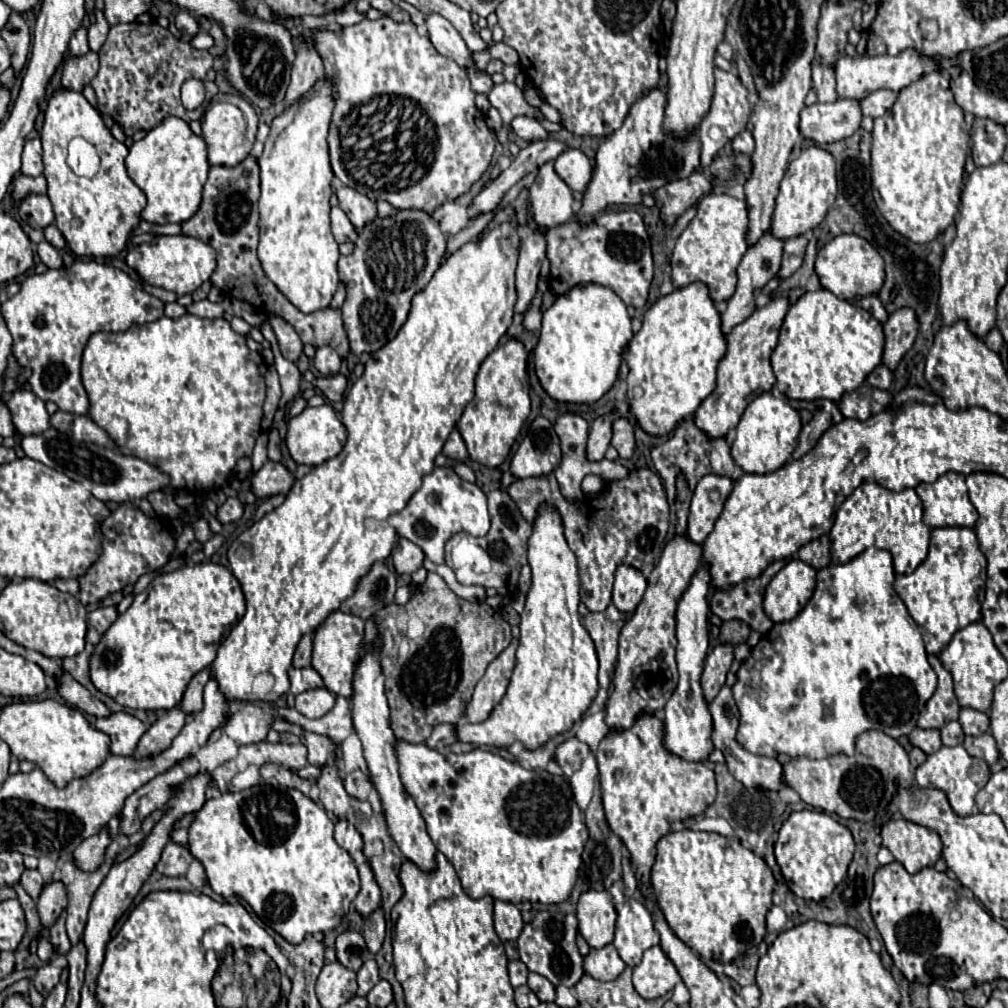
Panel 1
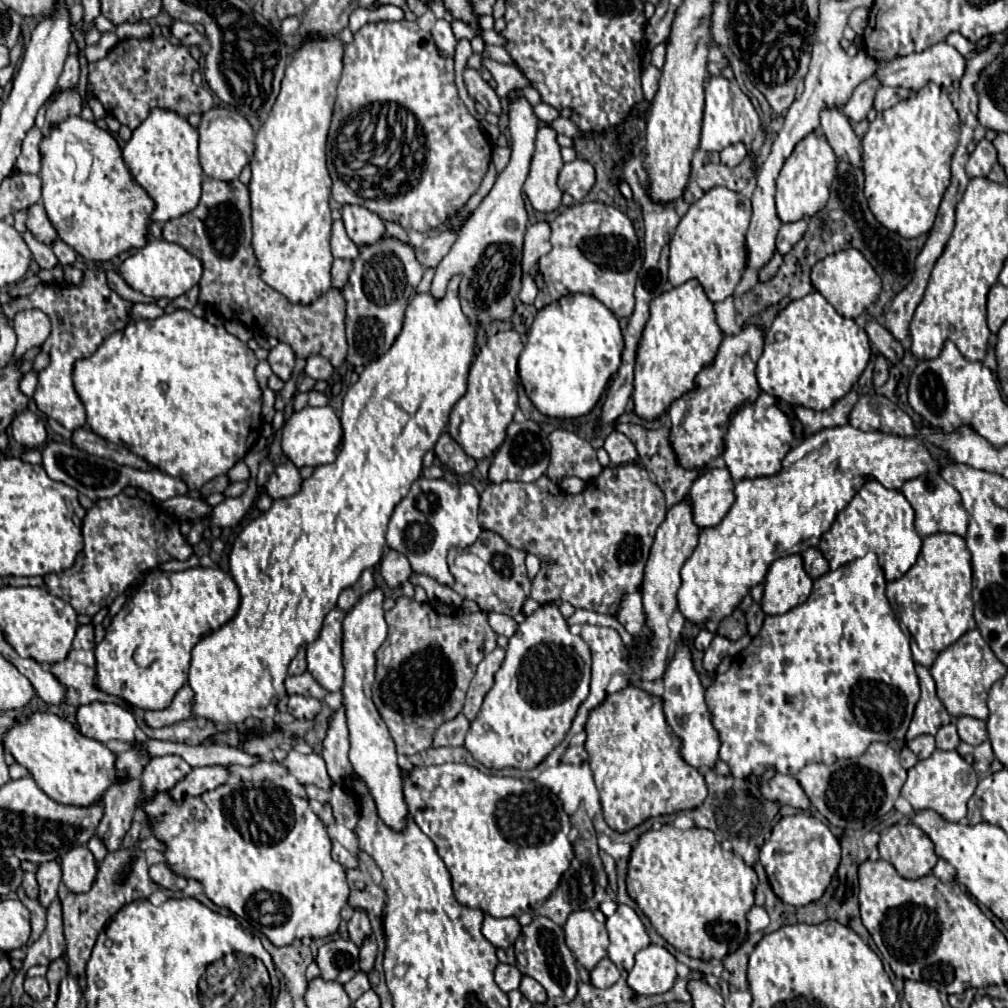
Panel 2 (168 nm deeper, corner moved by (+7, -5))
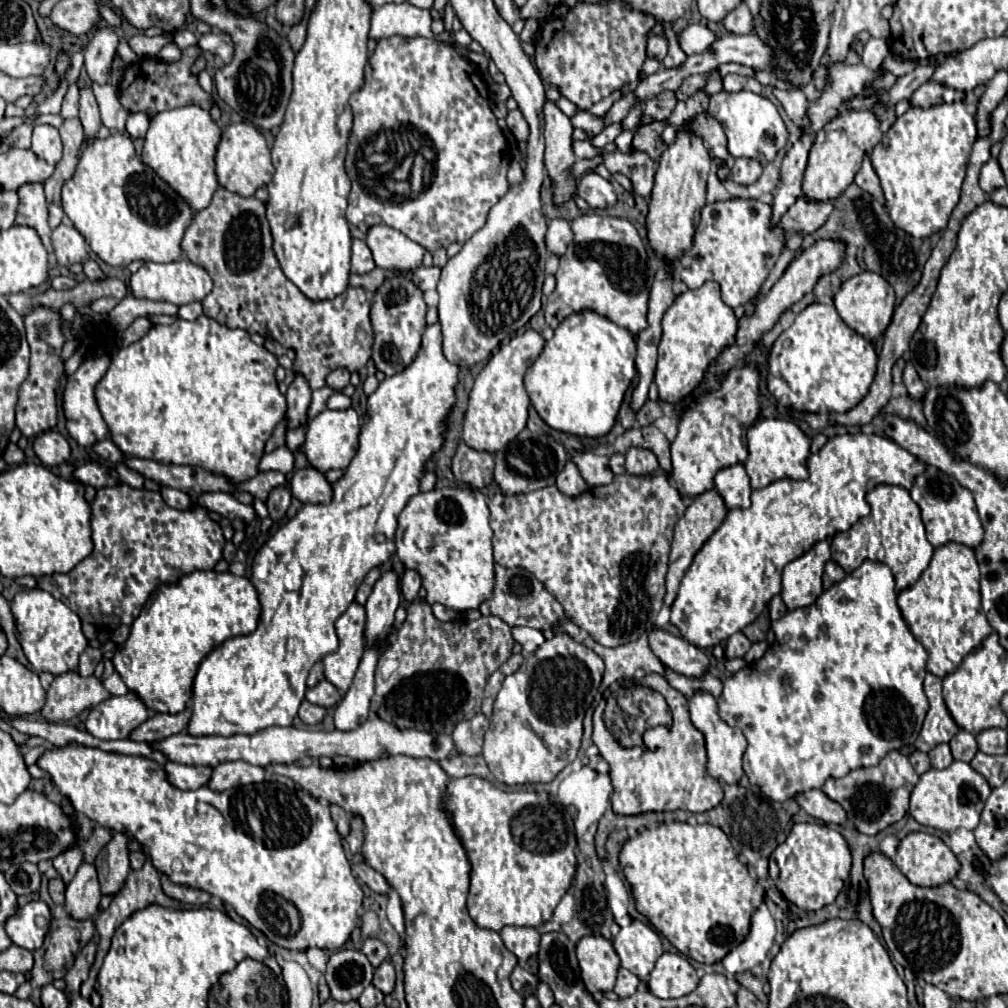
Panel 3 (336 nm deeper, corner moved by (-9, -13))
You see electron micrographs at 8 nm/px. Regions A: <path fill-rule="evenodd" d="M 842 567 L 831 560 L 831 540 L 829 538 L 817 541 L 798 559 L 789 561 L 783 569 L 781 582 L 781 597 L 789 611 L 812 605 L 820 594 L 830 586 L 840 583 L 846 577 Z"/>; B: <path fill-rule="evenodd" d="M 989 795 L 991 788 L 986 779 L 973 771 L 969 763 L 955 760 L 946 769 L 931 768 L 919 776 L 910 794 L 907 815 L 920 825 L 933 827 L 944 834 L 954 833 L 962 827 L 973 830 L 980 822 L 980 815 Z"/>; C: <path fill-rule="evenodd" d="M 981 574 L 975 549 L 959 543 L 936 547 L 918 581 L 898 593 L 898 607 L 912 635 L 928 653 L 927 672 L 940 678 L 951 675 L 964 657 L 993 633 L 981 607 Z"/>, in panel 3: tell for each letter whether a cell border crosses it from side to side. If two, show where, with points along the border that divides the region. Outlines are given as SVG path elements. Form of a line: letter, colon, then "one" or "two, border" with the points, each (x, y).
A: two, border (830, 560), (825, 563), (822, 573), (822, 586), (825, 589)
B: one
C: one

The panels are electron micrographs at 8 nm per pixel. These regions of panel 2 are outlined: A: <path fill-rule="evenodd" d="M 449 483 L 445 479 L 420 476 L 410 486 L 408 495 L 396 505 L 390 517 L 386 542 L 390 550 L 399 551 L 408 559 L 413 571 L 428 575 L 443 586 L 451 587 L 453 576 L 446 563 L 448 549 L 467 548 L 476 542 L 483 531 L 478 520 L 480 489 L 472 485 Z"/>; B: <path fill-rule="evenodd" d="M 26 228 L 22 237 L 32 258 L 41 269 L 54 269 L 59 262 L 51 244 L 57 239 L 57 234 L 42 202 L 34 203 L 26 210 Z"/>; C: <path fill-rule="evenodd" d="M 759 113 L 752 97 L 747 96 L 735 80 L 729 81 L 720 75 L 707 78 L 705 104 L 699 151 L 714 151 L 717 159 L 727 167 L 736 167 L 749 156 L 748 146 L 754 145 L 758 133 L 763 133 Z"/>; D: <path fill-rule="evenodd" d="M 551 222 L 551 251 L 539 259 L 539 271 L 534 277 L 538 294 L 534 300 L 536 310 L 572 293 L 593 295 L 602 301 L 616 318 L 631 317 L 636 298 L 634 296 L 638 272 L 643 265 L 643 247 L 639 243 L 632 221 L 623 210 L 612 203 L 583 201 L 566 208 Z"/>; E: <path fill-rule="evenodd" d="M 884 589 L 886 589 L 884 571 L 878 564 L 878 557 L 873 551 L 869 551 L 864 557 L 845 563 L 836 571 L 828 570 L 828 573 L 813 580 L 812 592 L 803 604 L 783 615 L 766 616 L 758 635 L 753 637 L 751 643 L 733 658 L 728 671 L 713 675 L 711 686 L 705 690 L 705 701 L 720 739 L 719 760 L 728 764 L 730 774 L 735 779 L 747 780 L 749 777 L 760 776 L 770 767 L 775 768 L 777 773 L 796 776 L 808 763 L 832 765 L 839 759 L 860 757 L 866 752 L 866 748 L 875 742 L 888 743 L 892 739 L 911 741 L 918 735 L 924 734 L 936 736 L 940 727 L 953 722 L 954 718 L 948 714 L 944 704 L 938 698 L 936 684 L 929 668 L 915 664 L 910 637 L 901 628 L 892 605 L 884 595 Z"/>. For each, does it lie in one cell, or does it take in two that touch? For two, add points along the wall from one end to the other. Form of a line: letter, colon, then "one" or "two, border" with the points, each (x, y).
A: one
B: two, border (26, 230), (37, 240), (50, 245)
C: two, border (747, 147), (742, 142), (734, 142), (716, 153)
D: one
E: two, border (915, 664), (920, 696), (912, 711), (905, 739)

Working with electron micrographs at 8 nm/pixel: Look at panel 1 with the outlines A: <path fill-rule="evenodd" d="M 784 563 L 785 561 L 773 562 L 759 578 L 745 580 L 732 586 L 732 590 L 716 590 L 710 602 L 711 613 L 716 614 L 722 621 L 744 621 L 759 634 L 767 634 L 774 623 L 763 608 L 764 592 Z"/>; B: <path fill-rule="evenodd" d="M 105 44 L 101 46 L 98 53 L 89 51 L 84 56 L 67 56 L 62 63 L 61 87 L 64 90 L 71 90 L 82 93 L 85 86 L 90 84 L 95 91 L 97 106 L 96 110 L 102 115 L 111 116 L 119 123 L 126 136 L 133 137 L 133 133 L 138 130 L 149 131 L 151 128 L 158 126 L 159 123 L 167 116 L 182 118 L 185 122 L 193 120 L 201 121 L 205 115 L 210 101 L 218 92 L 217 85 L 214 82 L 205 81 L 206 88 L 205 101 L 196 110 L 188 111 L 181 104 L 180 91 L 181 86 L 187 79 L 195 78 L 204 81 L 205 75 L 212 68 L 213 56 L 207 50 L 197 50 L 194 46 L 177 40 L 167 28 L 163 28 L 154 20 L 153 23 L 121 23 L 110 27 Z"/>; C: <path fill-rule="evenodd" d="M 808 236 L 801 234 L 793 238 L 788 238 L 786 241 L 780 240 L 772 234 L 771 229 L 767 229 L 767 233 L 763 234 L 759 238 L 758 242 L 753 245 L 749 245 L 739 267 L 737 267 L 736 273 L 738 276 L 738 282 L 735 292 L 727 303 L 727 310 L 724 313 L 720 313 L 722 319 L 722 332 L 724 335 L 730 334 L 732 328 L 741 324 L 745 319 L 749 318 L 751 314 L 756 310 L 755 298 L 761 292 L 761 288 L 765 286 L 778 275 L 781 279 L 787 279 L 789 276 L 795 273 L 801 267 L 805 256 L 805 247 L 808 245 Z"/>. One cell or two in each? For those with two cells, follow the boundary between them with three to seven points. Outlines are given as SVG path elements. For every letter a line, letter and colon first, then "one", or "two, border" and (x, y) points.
A: one
B: two, border (98, 53), (98, 69), (90, 83)
C: two, border (784, 241), (781, 258), (778, 274)

